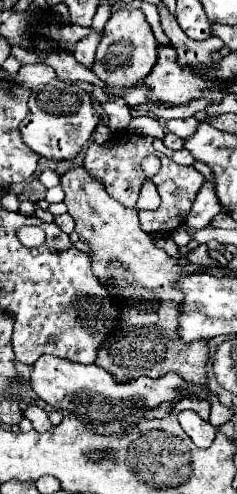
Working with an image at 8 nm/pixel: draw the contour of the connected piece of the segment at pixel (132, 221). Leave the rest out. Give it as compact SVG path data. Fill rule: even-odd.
M72 166L66 174L60 176L60 186L66 192L64 204L68 206L68 214L72 214L76 222L76 232L80 240L88 242L92 246L92 260L94 260L94 274L100 278L100 282L108 288L108 292L114 298L120 298L122 302L122 324L118 330L110 334L110 338L104 342L104 346L98 352L96 364L108 370L118 380L134 380L138 376L162 376L166 372L178 372L186 382L194 384L206 384L206 362L208 362L208 348L206 340L184 344L176 336L176 324L178 324L178 304L182 302L182 294L174 288L174 282L184 272L206 272L206 268L200 266L188 266L182 268L176 264L174 258L170 258L162 248L158 248L150 236L140 228L136 210L124 208L120 202L110 198L106 194L106 188L96 182L96 178L90 178L86 174L84 166Z

